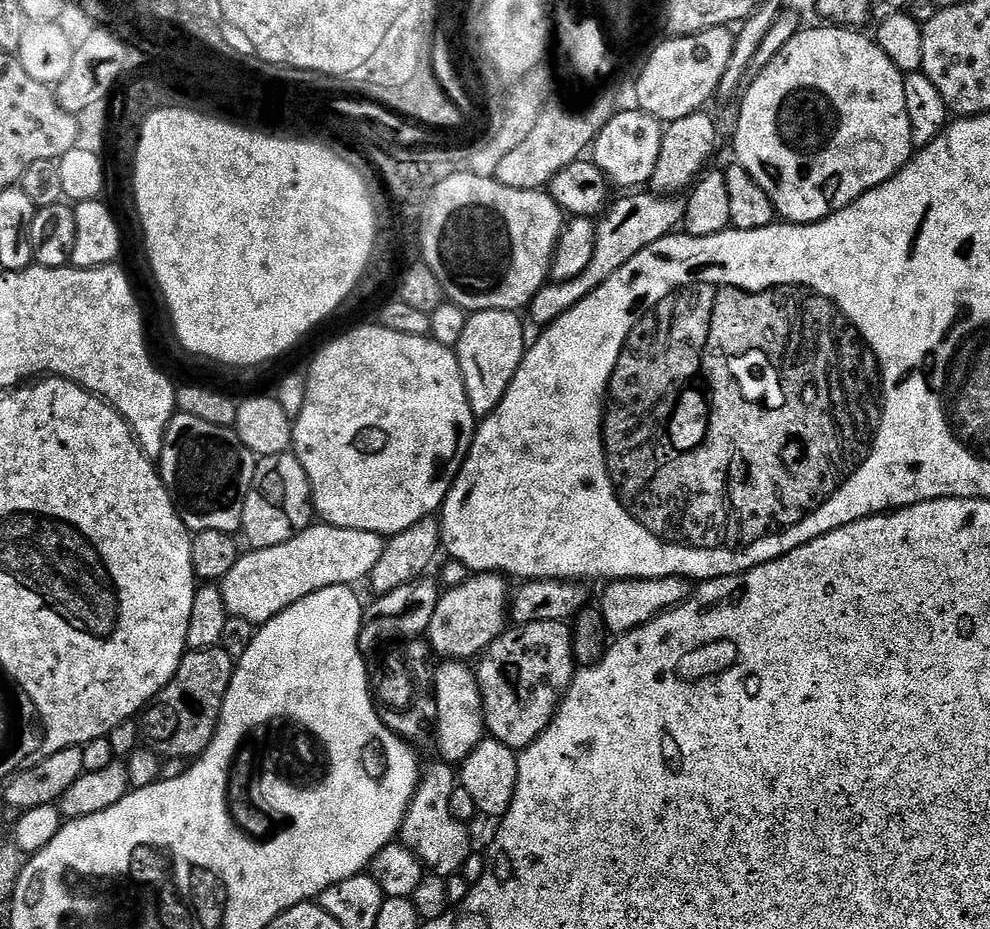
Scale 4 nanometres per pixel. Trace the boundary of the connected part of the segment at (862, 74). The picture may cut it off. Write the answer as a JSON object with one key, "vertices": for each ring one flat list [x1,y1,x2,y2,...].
{"vertices":[[819,26,820,28,808,28,800,30,796,36,790,38,781,48,781,52,773,58,768,66,757,71,754,78,756,81,752,85,747,85,748,93,744,96,744,101,740,104,740,117,736,120,736,157,735,163,742,165,766,190,770,202,776,208,777,217,781,221,789,224,813,224,819,220,825,220,833,212,851,204,862,194,866,194,872,188,884,184,895,176,914,155,914,141,912,138,912,127,910,118,906,110,906,90,904,89,905,73,886,58,886,54,880,49,875,39,868,40,860,30,851,28,838,28,835,26]]}

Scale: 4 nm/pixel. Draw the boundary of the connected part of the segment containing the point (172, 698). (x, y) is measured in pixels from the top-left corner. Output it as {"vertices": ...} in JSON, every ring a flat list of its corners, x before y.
{"vertices":[[223,647,205,648,203,650,189,651,180,660,178,670,174,674,172,681,165,686,160,695,156,697,154,703,143,713,144,728,142,724,142,736,149,745,161,757,169,756,172,760,188,760,199,758,208,749,208,744,212,740,212,735,216,733,216,721,220,719,222,702,226,690,232,681,232,670,234,667,234,656,228,652,223,652]]}

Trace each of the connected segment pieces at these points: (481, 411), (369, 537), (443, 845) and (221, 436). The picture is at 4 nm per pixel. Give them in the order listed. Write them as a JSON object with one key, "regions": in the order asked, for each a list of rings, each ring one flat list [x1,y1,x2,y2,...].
{"regions":[[[495,308,494,310,482,310,471,313,465,322,465,328,461,332,454,345,454,351,458,358,458,366,462,370,462,378,466,386,468,401,472,407,472,412,477,418,488,416,502,402,518,366,524,361,526,351,526,340,524,344,524,328,520,325,520,320,515,311,506,308]],[[316,522,278,546,248,550,222,581,229,617,259,626,318,590,335,584,359,585,359,580,367,581,378,566,385,543,385,537,377,532]],[[439,762,420,781,416,796,404,816,404,824,400,827,399,839,420,859,429,873,443,876,457,875,463,869,466,858,474,854,472,840,463,823,456,819,452,812,451,798,458,789,458,776,451,772,449,765]],[[181,411,168,423,158,457,158,471,182,522,193,533,241,531,244,499,255,469,256,460,229,429,202,422,202,418]]]}

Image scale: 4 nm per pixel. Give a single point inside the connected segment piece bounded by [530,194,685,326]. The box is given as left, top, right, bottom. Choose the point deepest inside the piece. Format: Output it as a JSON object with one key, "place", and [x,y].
{"place":[638,221]}

